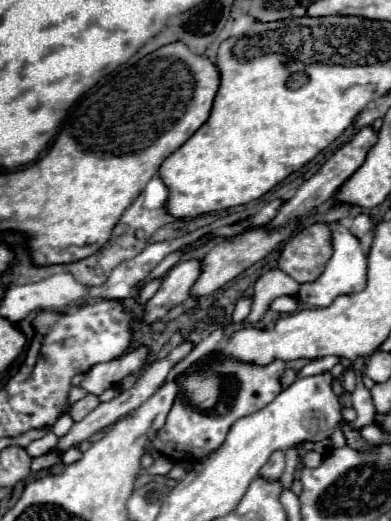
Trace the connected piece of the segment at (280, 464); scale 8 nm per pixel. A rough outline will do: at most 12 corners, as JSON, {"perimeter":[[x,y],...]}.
{"perimeter":[[275,451],[259,475],[277,481],[285,469],[285,451]]}

